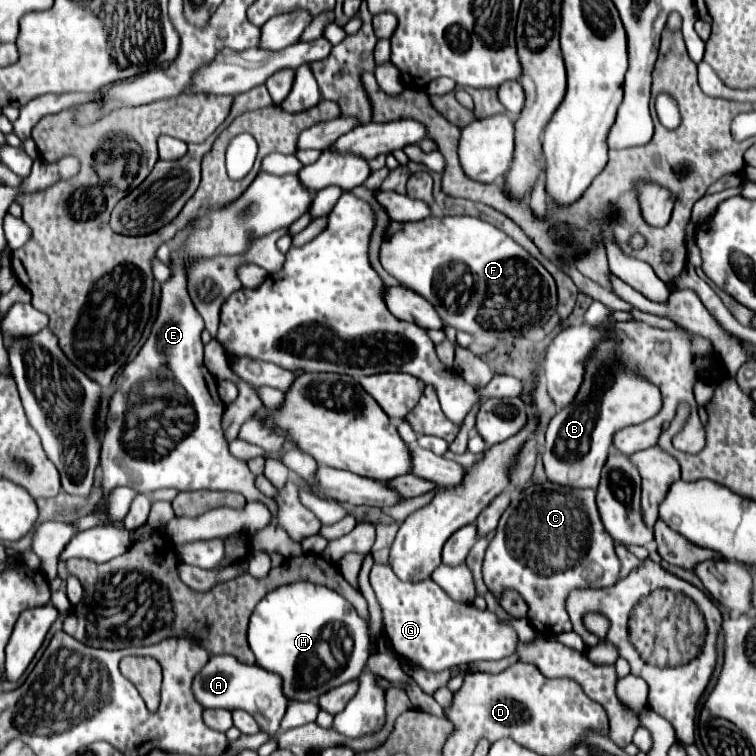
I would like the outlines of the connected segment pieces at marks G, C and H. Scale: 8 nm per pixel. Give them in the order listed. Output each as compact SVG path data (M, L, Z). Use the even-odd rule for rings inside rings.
M374 564L370 570L370 584L372 584L376 598L380 602L380 608L382 608L384 632L386 632L388 640L392 642L394 650L402 658L406 658L414 664L420 664L426 670L438 672L444 668L464 666L464 664L472 664L472 662L480 662L480 660L500 660L504 656L512 656L516 650L516 642L518 642L516 632L510 626L500 624L500 618L496 614L492 614L490 610L478 610L478 608L474 608L474 604L456 604L430 578L422 580L418 584L402 582L396 578L396 574L392 572L392 568L388 564Z
M552 482L534 484L514 494L486 550L486 556L482 562L484 584L498 600L506 590L516 590L528 604L530 624L542 636L554 638L562 632L572 630L572 622L566 612L566 598L574 588L606 588L618 580L620 562L614 552L612 536L608 536L608 532L602 526L594 498L596 498L596 490L590 490L590 488L572 490L572 488L560 488L558 484L552 484Z
M304 581L280 586L268 592L264 600L260 600L250 618L248 642L252 652L256 654L256 662L262 668L278 672L282 676L284 694L288 700L316 702L324 692L358 678L370 656L368 624L364 618L358 616L352 604L346 602L346 598L340 596L336 590Z

